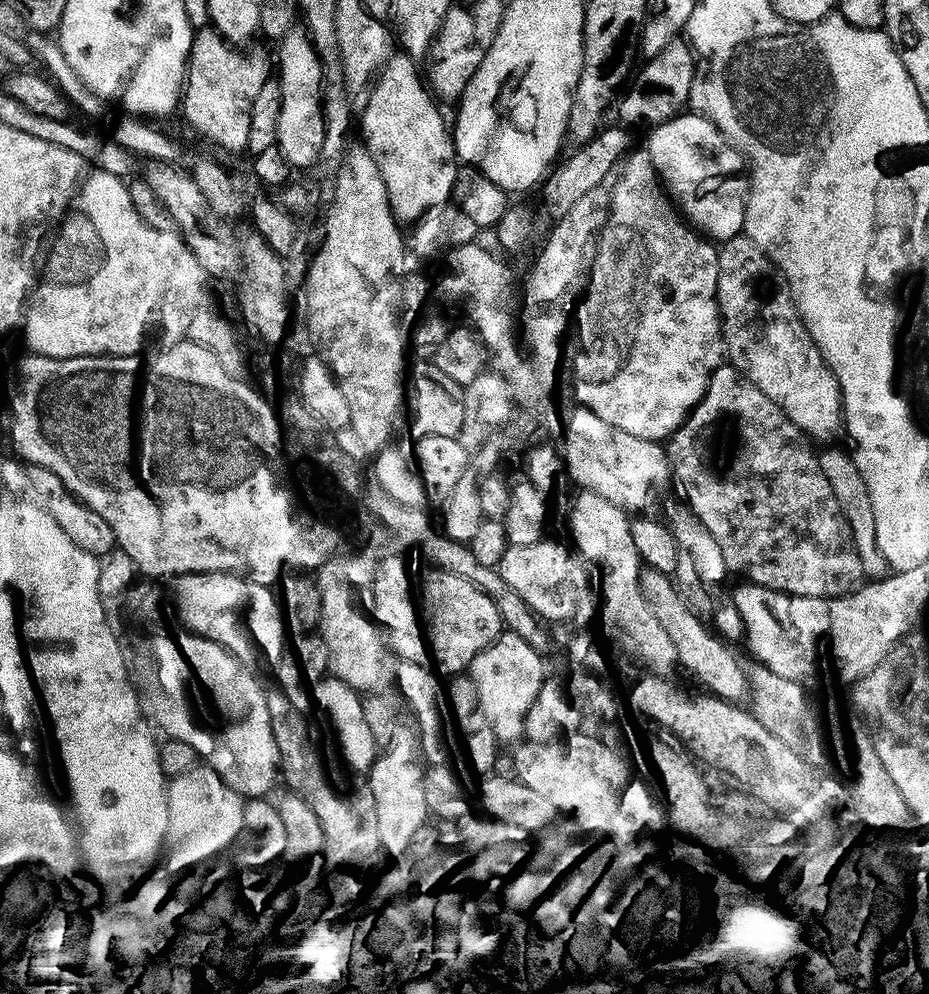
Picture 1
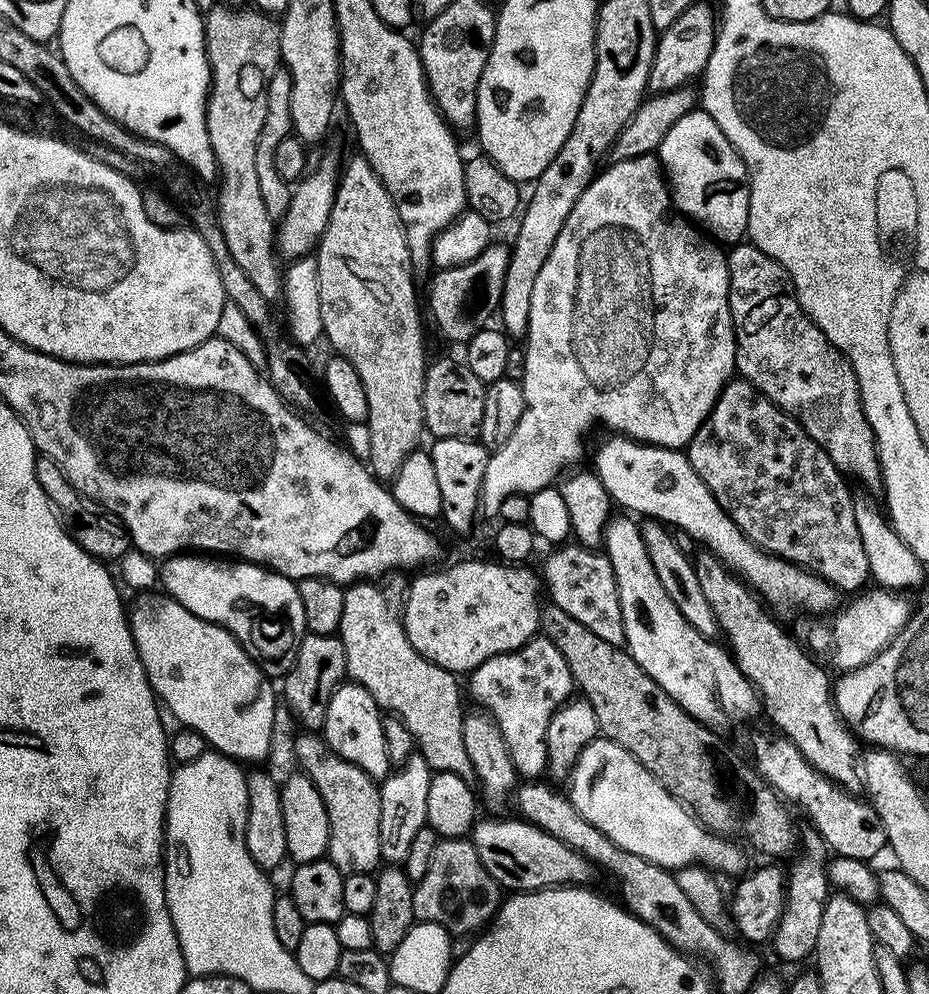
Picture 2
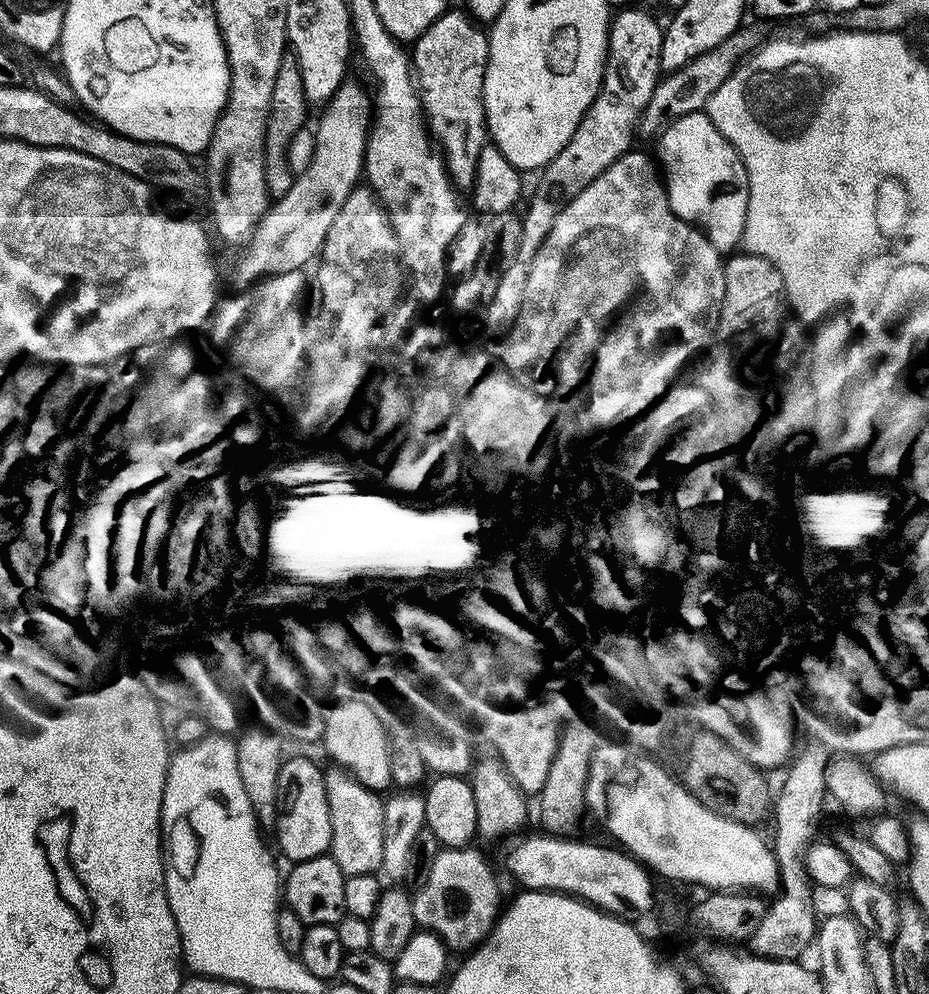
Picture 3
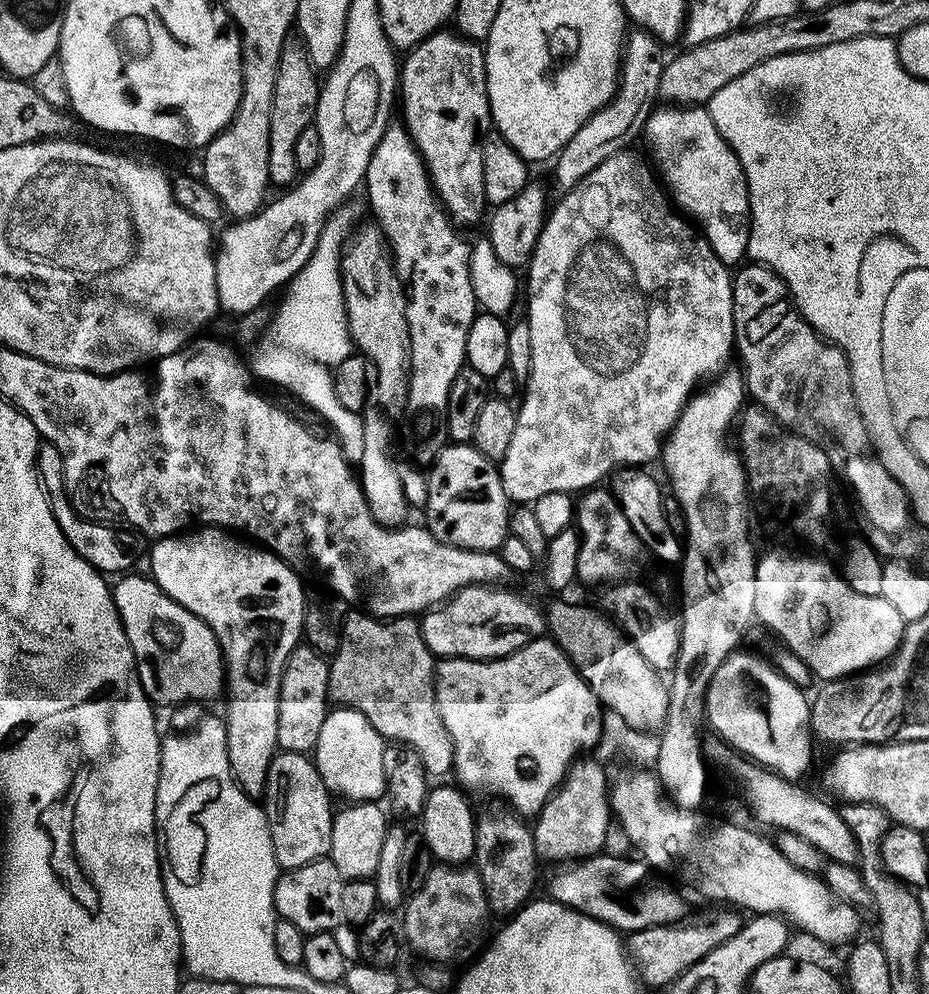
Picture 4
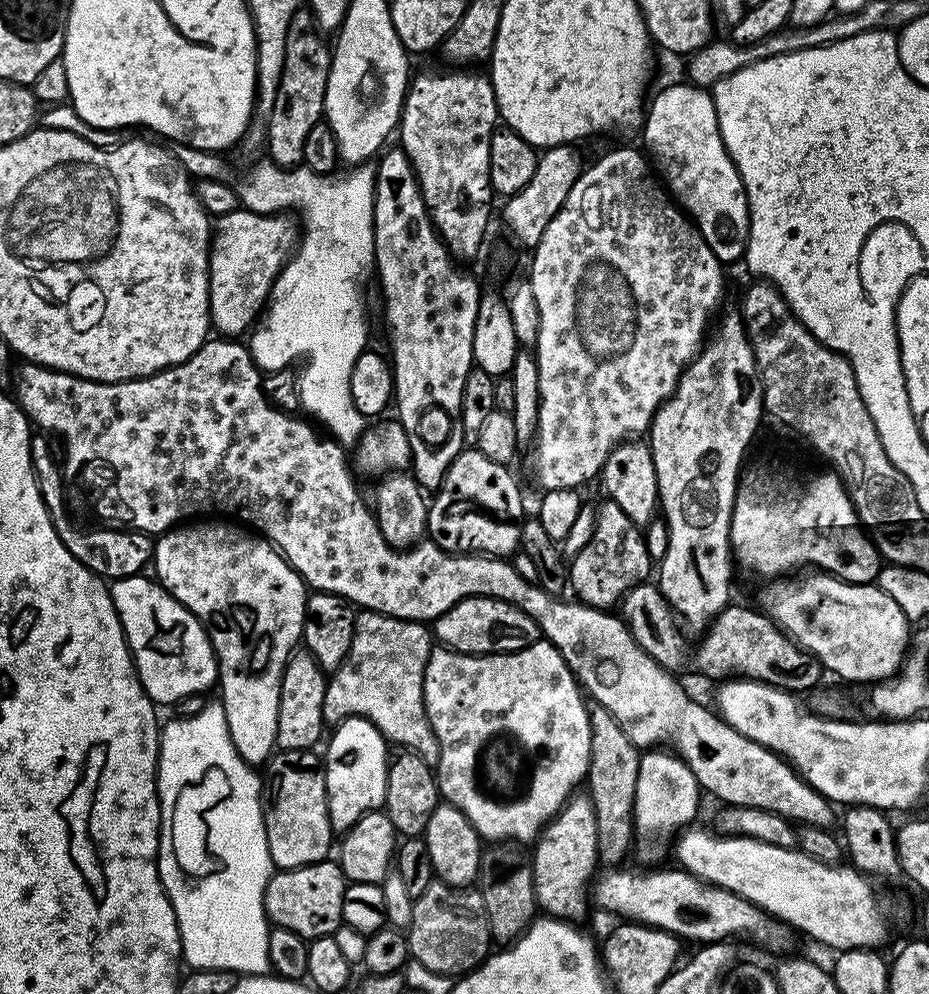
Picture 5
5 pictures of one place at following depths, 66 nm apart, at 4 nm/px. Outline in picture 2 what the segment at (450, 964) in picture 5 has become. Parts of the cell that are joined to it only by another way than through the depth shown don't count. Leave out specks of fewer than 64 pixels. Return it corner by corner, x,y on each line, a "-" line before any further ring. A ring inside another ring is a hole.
440,838
430,858
430,870
426,870
426,878
415,881
412,897
417,921
434,922
453,937
471,937
491,925
500,910
502,889
482,866
471,839

